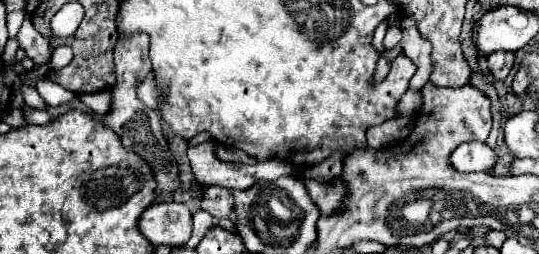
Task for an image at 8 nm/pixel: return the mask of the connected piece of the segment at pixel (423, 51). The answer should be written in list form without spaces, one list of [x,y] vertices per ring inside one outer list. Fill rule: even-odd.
[[[412,18],[402,20],[402,50],[404,50],[404,54],[408,54],[416,62],[420,62],[420,70],[416,70],[416,74],[410,80],[410,88],[420,90],[420,86],[424,82],[428,82],[428,76],[430,76],[430,70],[432,70],[432,62],[430,62],[432,44],[426,42],[420,36],[420,32],[416,30]]]

